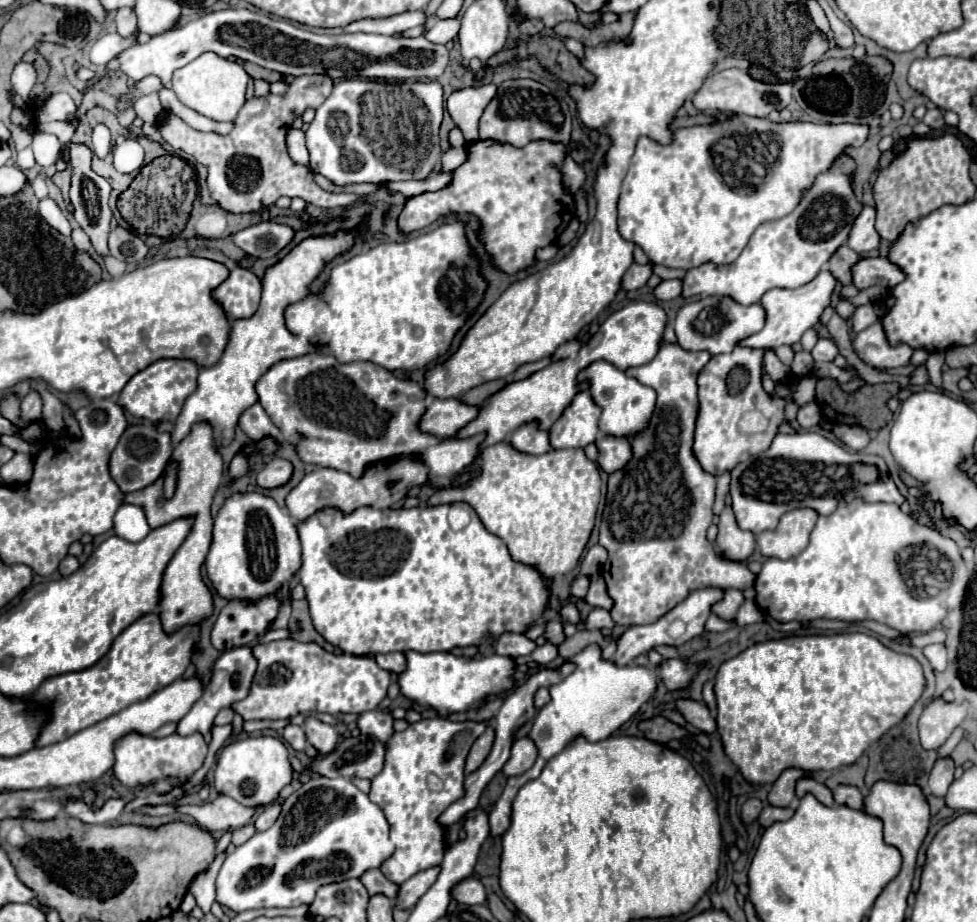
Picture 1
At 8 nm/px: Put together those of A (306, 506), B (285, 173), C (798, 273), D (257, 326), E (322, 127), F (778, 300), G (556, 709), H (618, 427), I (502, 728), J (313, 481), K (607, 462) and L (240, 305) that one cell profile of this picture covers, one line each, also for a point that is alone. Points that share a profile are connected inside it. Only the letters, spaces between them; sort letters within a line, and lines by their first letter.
A J
B
C
D
E
F
G
H
I
K
L

